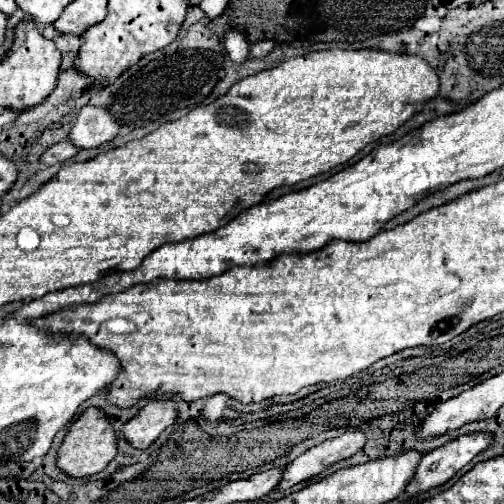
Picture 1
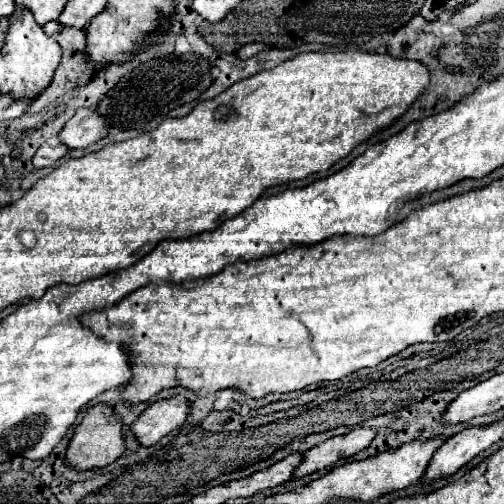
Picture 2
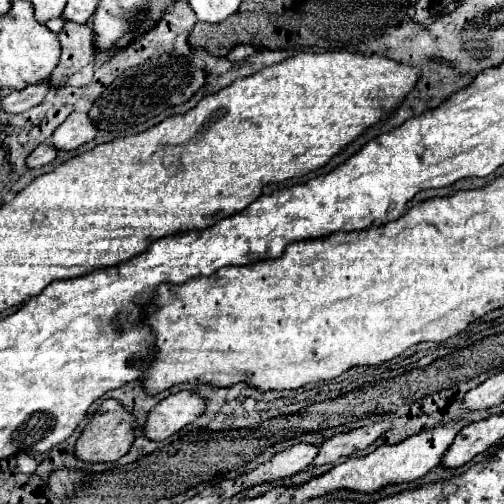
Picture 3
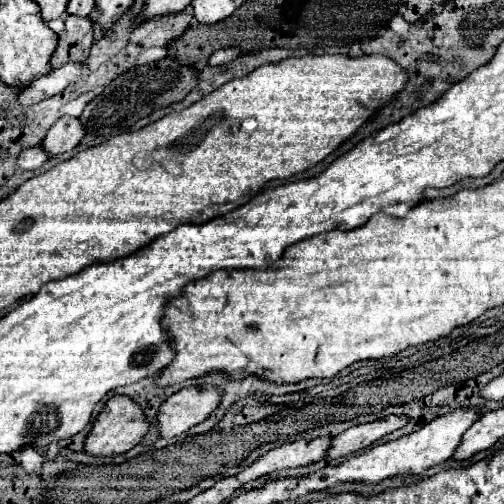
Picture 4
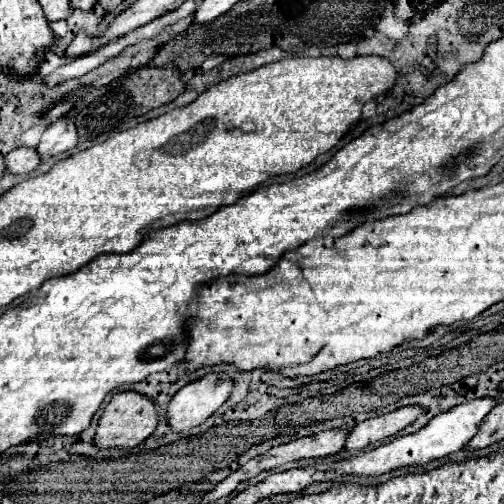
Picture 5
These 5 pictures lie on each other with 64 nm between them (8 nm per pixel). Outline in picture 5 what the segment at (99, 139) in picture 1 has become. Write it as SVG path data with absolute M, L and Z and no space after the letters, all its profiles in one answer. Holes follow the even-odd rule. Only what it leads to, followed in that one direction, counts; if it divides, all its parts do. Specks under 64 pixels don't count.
M60 118L58 122L50 124L50 126L44 130L42 140L40 140L40 144L36 146L36 152L38 152L38 156L44 160L44 158L50 158L50 156L68 152L68 150L74 148L76 144L78 144L78 136L76 136L76 126L74 126L74 122Z

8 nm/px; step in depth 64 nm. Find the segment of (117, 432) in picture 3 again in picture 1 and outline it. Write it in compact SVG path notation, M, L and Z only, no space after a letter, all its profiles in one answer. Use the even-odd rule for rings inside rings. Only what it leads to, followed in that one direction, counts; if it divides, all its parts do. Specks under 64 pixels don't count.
M86 408L84 414L70 426L60 452L58 452L58 468L62 468L68 476L90 476L102 472L118 454L118 440L116 430L112 428L112 420L100 408Z

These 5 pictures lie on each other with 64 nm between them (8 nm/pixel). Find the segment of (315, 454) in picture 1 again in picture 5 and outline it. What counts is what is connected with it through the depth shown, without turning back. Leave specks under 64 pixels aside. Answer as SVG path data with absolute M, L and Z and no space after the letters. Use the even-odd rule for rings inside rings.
M416 404L416 406L404 406L404 408L398 408L394 412L364 420L362 424L352 428L344 448L350 452L364 450L374 442L380 442L392 434L398 434L408 424L412 424L420 414L424 414L424 406Z

